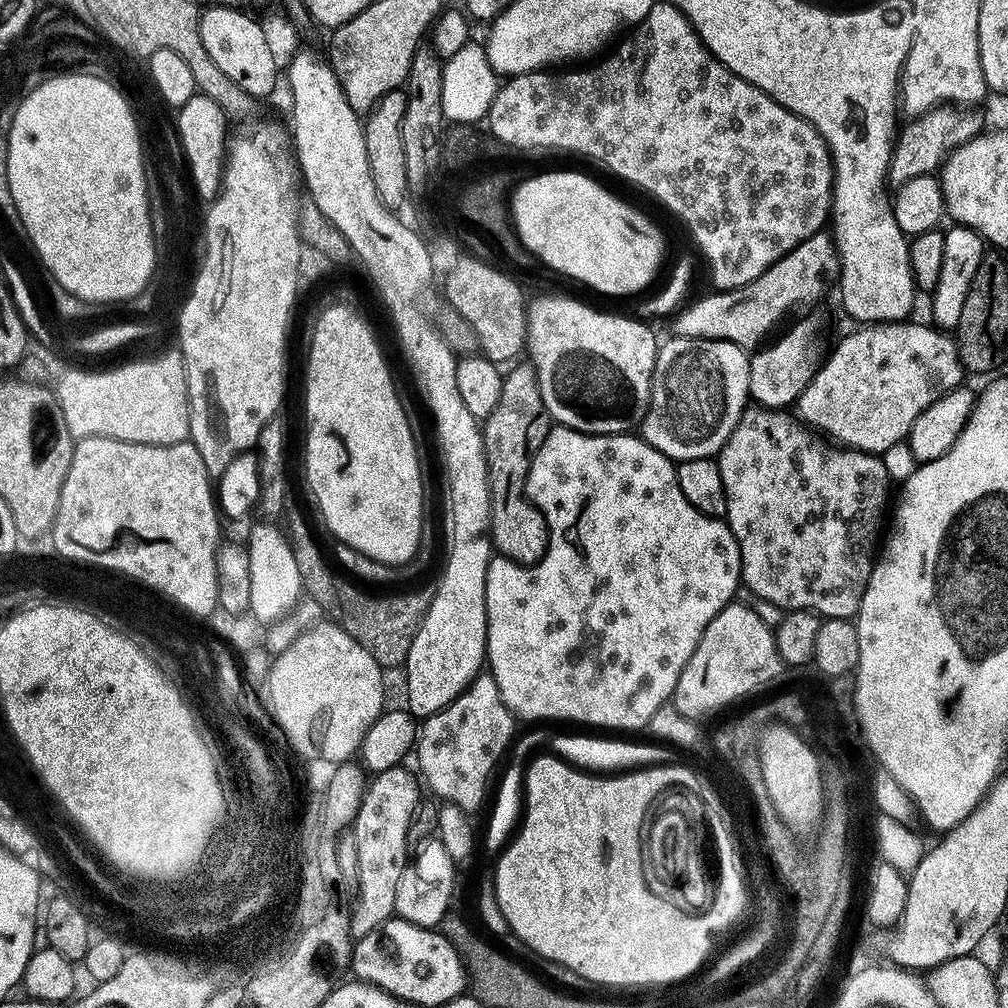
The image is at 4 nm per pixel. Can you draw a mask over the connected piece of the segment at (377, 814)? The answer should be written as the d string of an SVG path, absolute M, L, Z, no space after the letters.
M404 766L375 773L361 800L356 820L350 827L350 835L357 852L357 870L354 876L355 879L360 879L360 905L357 906L356 916L354 912L354 919L350 924L353 933L363 934L375 929L393 915L398 882L410 860L408 827L412 824L412 815L415 814L416 803L420 800L421 785L417 777L413 776Z

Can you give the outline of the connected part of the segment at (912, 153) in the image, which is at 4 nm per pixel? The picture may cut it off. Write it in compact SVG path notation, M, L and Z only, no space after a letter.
M937 106L920 116L909 119L908 125L896 133L892 146L892 157L888 163L887 183L899 186L910 182L910 178L933 175L958 146L979 136L985 131L983 111L968 106Z

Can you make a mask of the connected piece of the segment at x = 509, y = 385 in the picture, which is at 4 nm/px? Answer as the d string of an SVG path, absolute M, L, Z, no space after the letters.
M513 363L507 369L509 372L503 373L498 406L482 421L488 490L492 493L490 539L501 557L517 565L535 565L547 550L548 530L543 514L524 495L524 483L528 480L532 456L550 431L550 417L542 402L535 370L531 363L520 363Z

